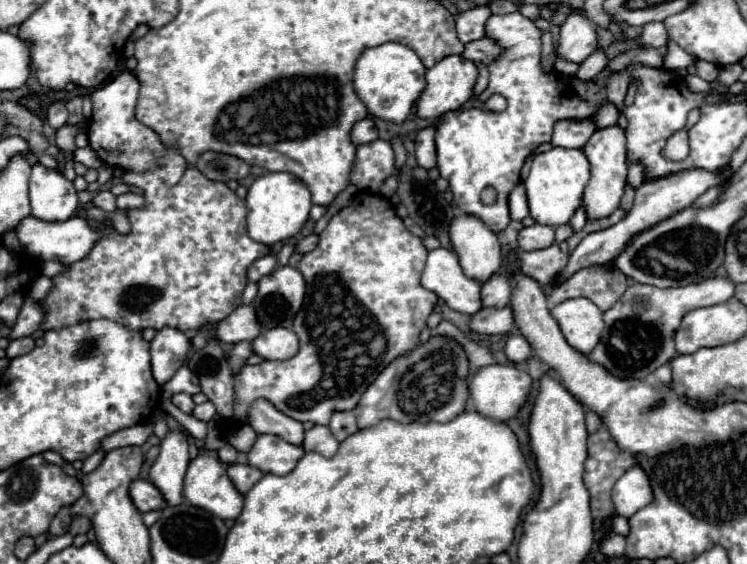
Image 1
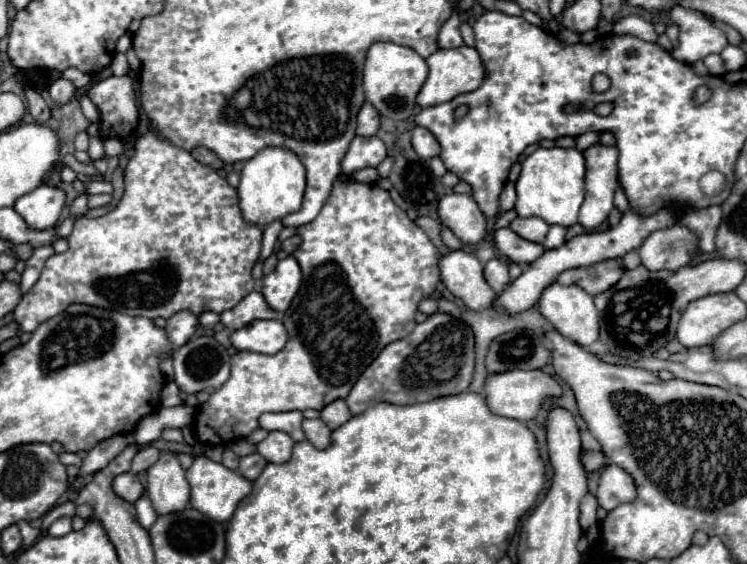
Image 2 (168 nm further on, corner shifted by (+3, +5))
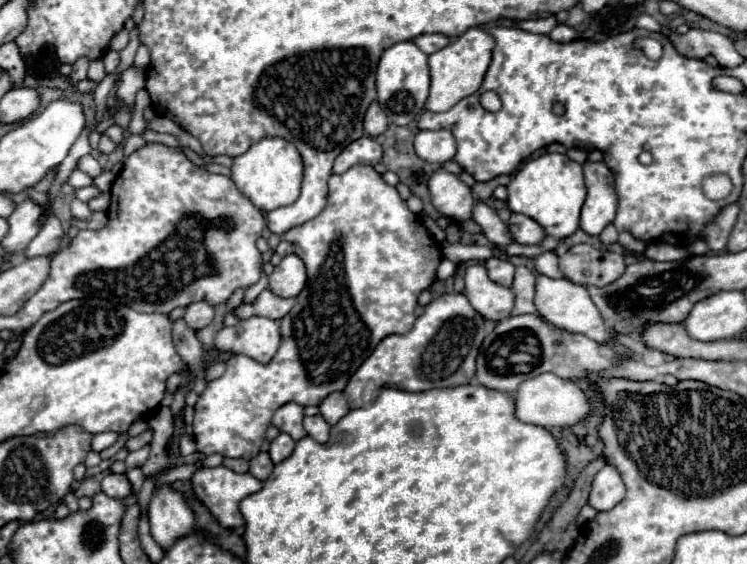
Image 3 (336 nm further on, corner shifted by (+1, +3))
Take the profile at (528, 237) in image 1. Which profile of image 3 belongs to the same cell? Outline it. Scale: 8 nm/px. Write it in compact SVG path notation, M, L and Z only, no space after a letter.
M518 213L510 215L508 229L510 229L514 241L520 245L540 245L548 237L544 227L540 227L540 223L536 223L534 219L530 219L526 215L518 215Z

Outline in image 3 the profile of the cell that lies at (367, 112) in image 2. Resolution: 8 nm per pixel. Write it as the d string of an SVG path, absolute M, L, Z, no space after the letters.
M374 101L366 115L364 115L364 133L370 135L370 137L376 137L380 133L384 133L388 127L388 119L386 119L386 113L380 109L378 101Z

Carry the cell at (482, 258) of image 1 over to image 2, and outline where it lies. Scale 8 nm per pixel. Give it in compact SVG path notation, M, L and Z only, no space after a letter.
M446 193L438 205L440 221L464 245L478 245L486 237L486 217L476 201L464 193Z

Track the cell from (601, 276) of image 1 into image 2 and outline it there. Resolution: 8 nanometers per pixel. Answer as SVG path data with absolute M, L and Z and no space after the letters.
M608 259L608 261L600 261L584 269L568 269L568 273L560 273L558 283L580 285L590 295L598 295L610 289L612 285L616 285L622 273L624 273L622 259Z

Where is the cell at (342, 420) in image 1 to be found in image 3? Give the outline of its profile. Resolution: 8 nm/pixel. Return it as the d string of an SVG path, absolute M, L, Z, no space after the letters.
M334 393L334 395L328 395L322 405L320 405L320 415L326 419L326 423L332 427L336 425L346 413L348 413L348 403L344 399L342 393Z

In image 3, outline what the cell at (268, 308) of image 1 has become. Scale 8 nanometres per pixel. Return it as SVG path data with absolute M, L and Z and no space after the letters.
M286 255L270 275L270 291L282 299L296 297L306 285L306 267L298 255Z

